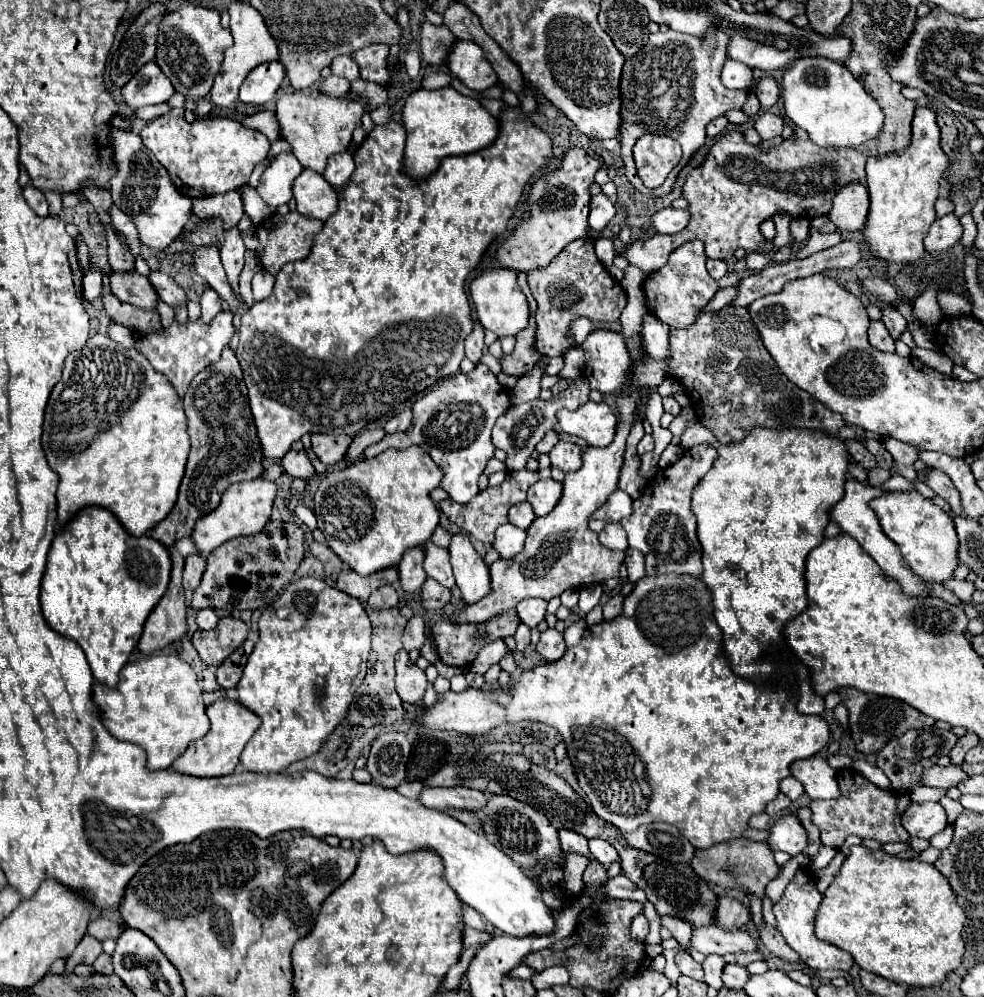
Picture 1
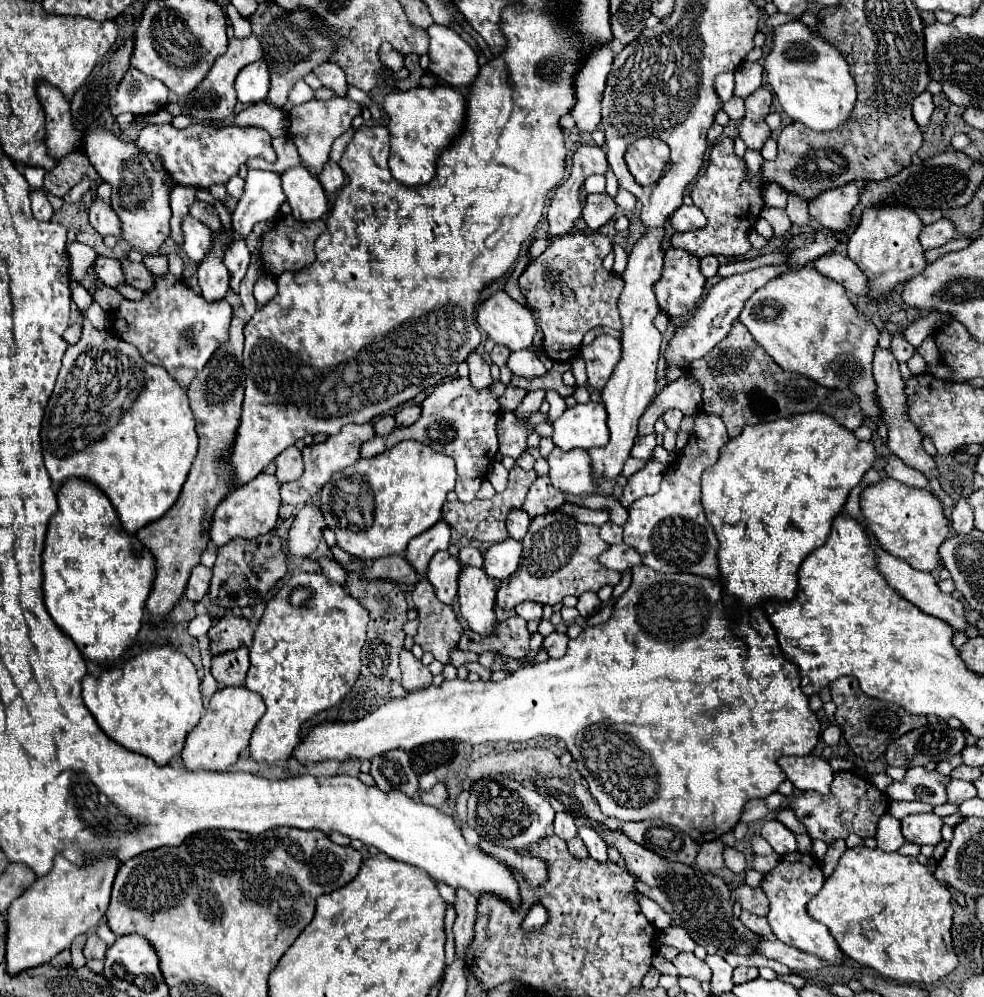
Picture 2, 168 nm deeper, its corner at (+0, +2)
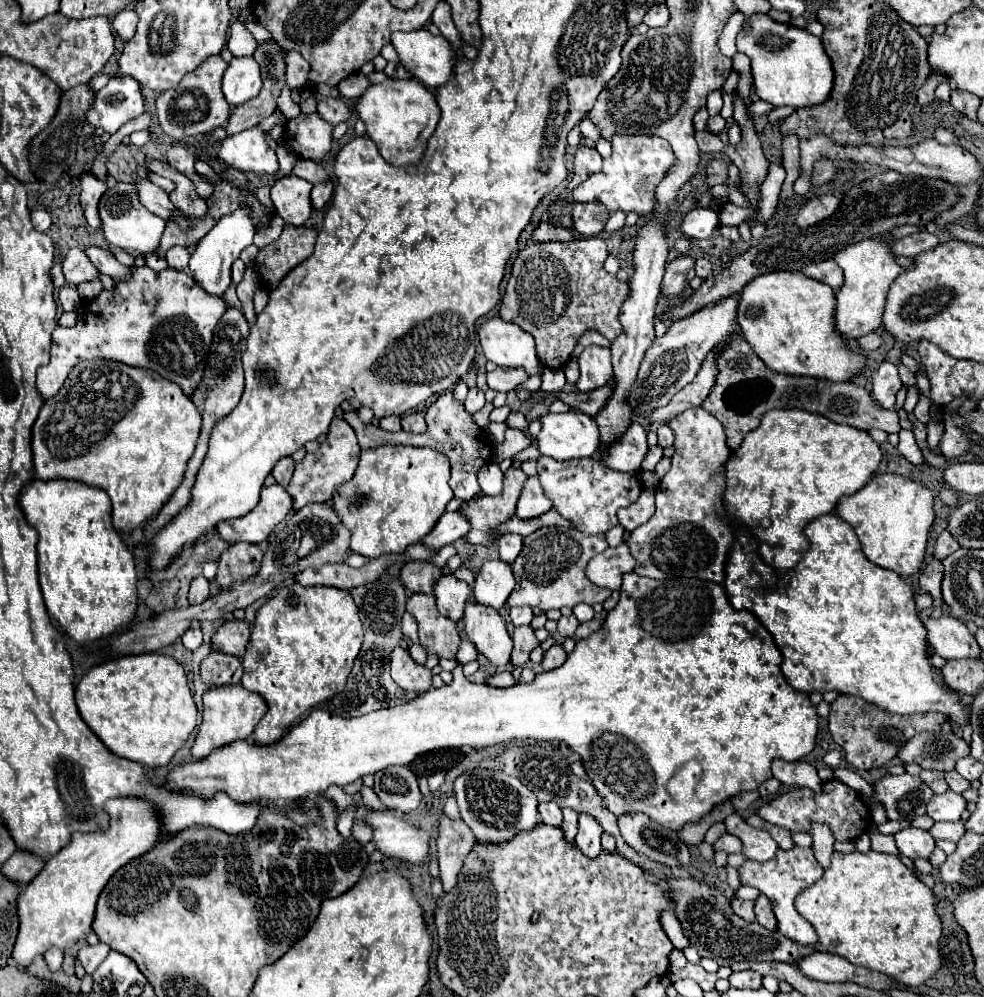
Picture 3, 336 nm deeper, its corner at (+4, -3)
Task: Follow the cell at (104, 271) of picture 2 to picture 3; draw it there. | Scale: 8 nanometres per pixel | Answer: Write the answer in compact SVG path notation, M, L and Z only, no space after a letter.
M72 248L64 260L62 260L62 270L64 270L64 276L66 276L66 282L68 284L82 284L82 282L90 282L90 280L96 280L100 276L100 272L96 270L96 266L88 260L88 256L78 250L78 248Z

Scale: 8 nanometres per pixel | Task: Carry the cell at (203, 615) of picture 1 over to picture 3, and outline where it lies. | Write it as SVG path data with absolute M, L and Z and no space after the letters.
M194 626L194 628L188 628L184 634L182 634L182 644L188 648L188 650L196 650L198 646L200 646L200 642L202 642L202 630L198 628L198 626Z

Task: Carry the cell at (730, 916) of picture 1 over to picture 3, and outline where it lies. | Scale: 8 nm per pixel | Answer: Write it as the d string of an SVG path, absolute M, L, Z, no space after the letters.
M760 894L756 898L756 906L754 906L754 912L756 912L756 922L762 924L766 930L776 930L776 918L772 914L772 906L770 906L770 900Z

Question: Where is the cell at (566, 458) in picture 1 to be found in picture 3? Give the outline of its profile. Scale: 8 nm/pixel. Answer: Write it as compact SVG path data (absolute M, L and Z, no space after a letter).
M548 456L538 458L538 478L544 488L544 494L554 502L558 514L570 522L574 522L576 530L586 534L602 534L618 524L616 512L628 504L632 504L642 484L636 474L618 472L596 458L574 458L568 462L560 462Z

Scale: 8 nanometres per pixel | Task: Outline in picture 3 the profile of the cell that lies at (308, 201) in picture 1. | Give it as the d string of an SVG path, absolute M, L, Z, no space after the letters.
M294 174L276 180L276 184L272 186L272 202L286 224L302 226L310 220L314 212L310 190L312 184Z

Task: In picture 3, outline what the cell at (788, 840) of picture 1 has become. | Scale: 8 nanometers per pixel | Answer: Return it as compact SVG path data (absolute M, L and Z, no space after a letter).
M730 814L724 820L724 824L726 824L726 828L728 828L730 834L736 834L744 842L742 852L748 858L758 860L758 862L766 862L770 858L776 858L780 846L776 844L776 840L766 830L758 830L758 828L748 826L742 820L742 816L738 816L738 814Z

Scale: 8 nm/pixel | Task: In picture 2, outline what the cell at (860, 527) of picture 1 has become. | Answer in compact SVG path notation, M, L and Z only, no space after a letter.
M870 537L870 543L872 543L872 547L874 547L874 551L876 551L876 557L878 557L878 571L886 577L886 581L890 583L890 587L894 587L904 599L908 599L910 603L914 603L914 605L916 605L920 611L924 611L926 615L938 617L938 619L942 619L944 623L948 623L948 625L954 629L954 633L964 633L964 631L968 629L968 621L966 621L966 617L964 617L964 607L962 607L962 603L956 601L952 595L942 593L930 573L916 571L916 569L912 569L906 561L892 557L892 555L886 553L882 547L878 547L878 543L876 543L874 537Z

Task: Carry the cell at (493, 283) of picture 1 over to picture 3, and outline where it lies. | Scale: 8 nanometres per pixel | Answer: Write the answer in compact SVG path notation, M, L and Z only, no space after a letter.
M500 316L488 318L480 324L478 338L484 350L484 356L498 364L508 368L522 366L528 370L528 374L536 374L540 360L536 354L534 338L532 334L524 332L518 324L506 322Z

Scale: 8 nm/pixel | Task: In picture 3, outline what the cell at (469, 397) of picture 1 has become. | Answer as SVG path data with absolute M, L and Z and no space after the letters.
M452 390L442 392L436 398L436 402L432 402L428 406L428 412L426 412L428 430L424 434L410 434L410 432L404 432L404 430L400 430L400 432L386 432L386 430L380 430L378 426L362 424L360 418L354 412L344 412L344 420L356 430L358 444L360 444L362 450L378 448L378 446L384 446L384 444L408 444L408 446L428 446L428 448L434 448L434 450L446 454L450 458L450 462L452 462L450 488L454 492L454 498L458 498L458 500L472 500L474 496L480 494L478 472L492 458L492 442L490 442L486 430L482 430L472 420L472 414L468 414L464 410L462 402L458 404L458 400L456 400Z

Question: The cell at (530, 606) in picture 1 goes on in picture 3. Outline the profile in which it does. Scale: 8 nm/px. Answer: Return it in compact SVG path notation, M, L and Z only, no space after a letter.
M512 608L512 610L510 610L510 620L514 622L514 626L530 624L532 618L534 618L532 608Z

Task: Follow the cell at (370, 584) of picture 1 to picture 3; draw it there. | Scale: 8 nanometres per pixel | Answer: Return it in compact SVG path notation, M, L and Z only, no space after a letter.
M406 562L400 570L400 580L410 592L432 592L432 582L440 576L440 568L428 564L428 562Z

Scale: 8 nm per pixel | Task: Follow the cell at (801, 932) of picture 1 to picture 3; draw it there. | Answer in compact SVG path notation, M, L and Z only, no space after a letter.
M794 846L792 850L780 850L778 856L774 860L768 860L768 862L746 862L740 870L740 880L742 884L746 886L754 886L758 888L762 894L768 896L770 904L772 904L772 910L774 910L774 916L778 920L778 932L786 938L790 938L792 942L800 944L800 946L818 946L818 934L816 930L804 920L800 918L800 914L796 912L794 908L794 900L796 896L806 890L808 886L812 886L814 882L818 882L818 878L824 874L822 866L816 862L812 850L804 850L804 848L798 848Z

